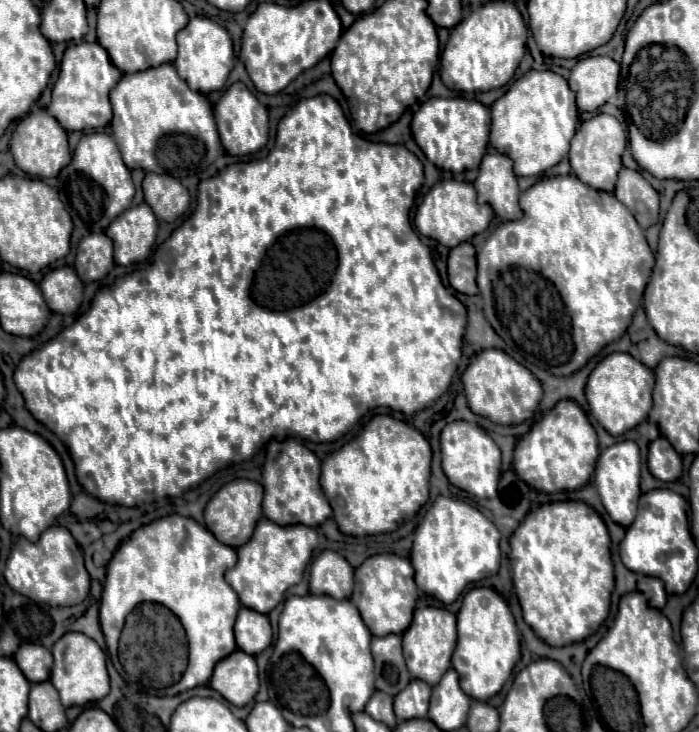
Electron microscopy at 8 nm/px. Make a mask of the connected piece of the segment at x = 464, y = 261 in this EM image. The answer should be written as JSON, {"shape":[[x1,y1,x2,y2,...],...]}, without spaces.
{"shape":[[470,243,454,247,448,255,448,283,466,295,476,295,476,251]]}

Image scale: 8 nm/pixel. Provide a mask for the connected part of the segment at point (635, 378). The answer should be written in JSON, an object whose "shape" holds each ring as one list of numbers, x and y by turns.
{"shape":[[610,353,590,373,586,383,586,399,596,421,610,435,618,437,624,431,634,429,648,417,648,411,652,409,652,389,654,389,654,373,648,367,644,367,628,353]]}

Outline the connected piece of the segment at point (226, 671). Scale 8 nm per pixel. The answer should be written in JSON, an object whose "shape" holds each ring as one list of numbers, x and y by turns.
{"shape":[[236,649,230,657,214,667,210,687,236,707,248,705,260,689,258,667,254,657]]}

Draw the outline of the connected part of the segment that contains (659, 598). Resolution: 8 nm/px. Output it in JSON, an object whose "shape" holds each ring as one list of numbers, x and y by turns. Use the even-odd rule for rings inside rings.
{"shape":[[638,575,638,591,644,593,648,597,648,603,656,609,662,609,666,605,666,591,662,581,658,581,656,577,646,577,646,575]]}

